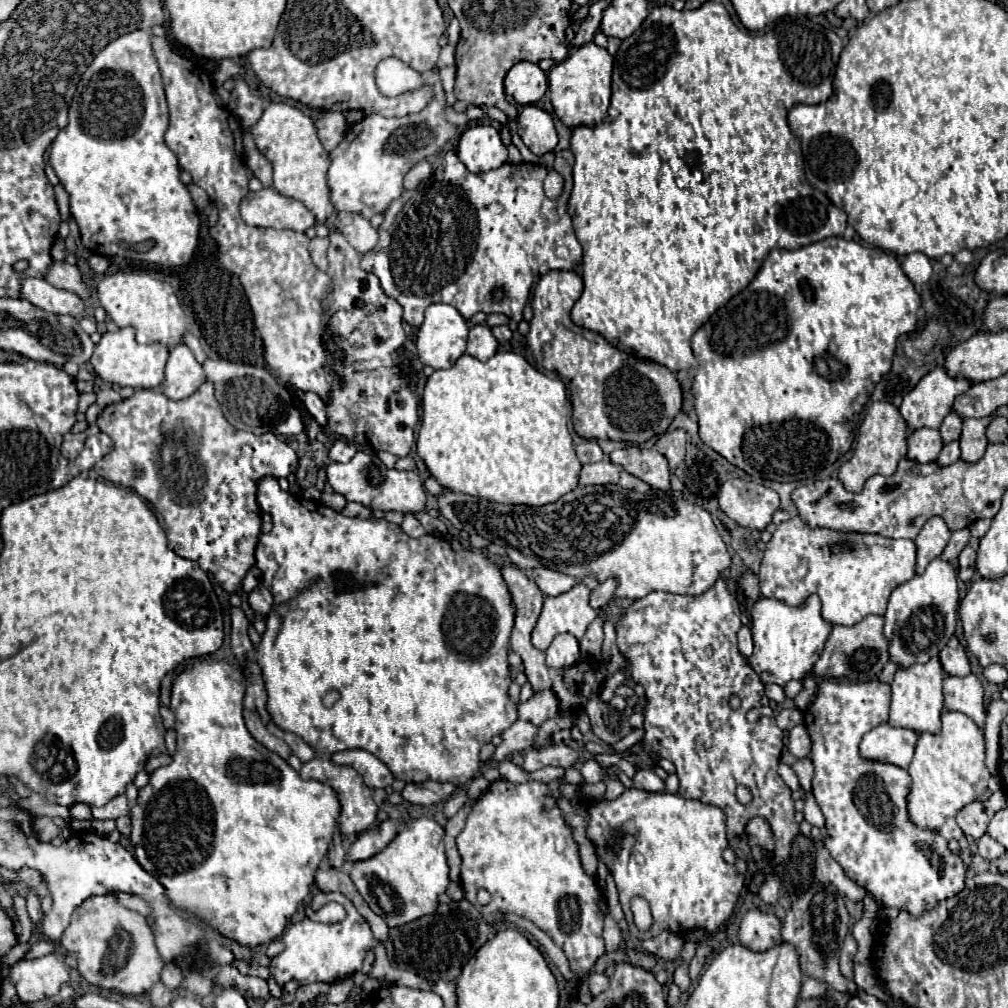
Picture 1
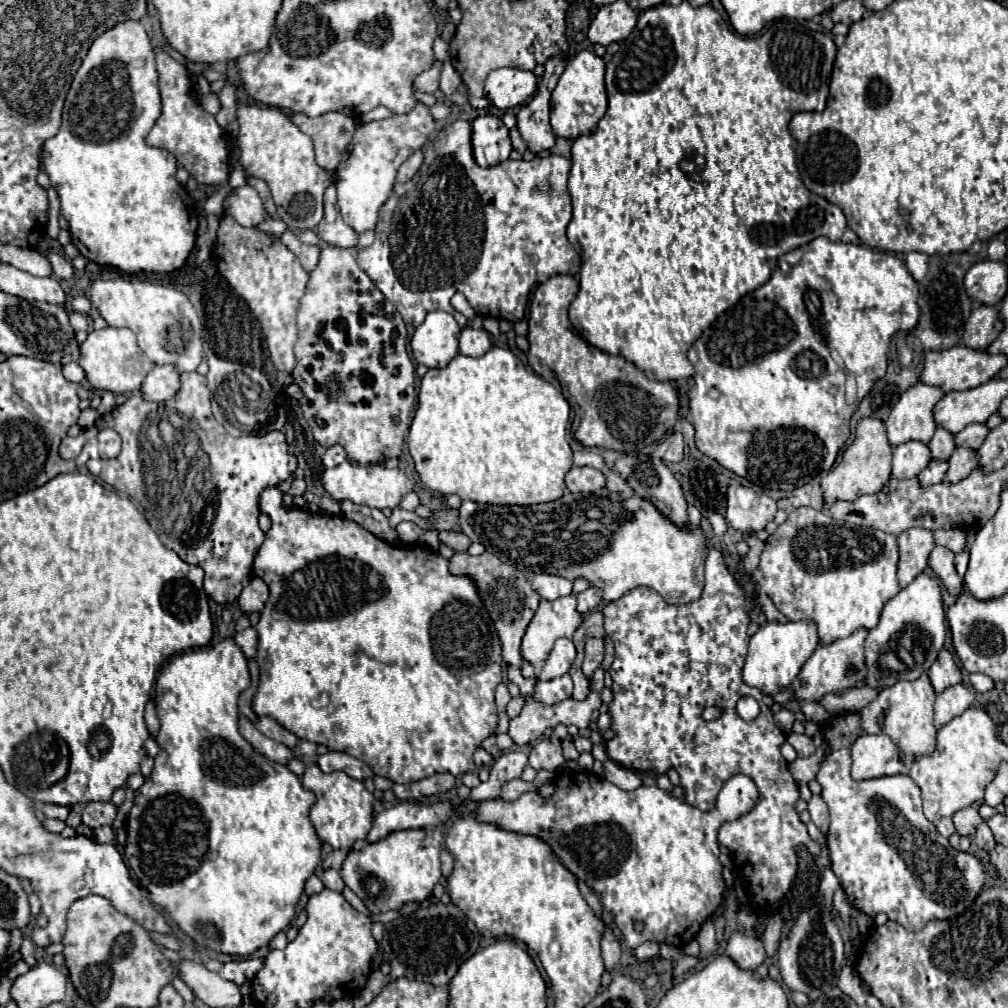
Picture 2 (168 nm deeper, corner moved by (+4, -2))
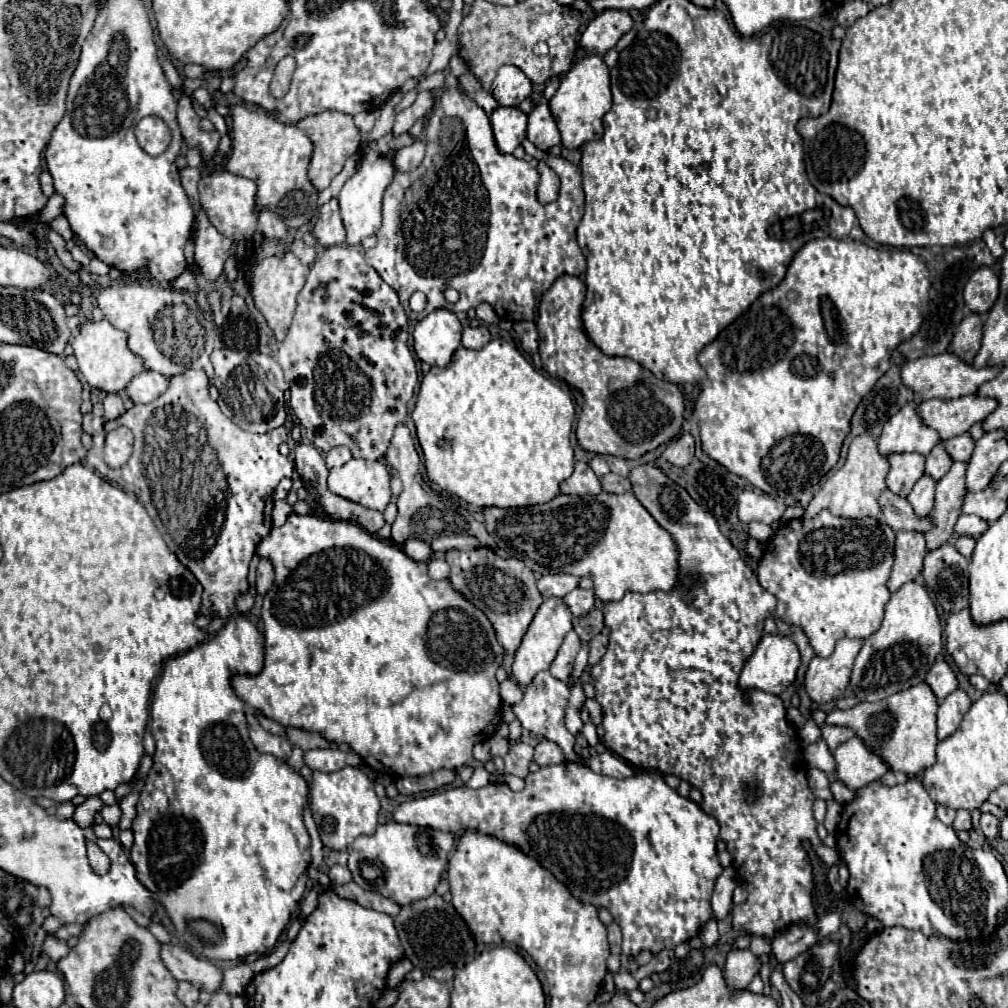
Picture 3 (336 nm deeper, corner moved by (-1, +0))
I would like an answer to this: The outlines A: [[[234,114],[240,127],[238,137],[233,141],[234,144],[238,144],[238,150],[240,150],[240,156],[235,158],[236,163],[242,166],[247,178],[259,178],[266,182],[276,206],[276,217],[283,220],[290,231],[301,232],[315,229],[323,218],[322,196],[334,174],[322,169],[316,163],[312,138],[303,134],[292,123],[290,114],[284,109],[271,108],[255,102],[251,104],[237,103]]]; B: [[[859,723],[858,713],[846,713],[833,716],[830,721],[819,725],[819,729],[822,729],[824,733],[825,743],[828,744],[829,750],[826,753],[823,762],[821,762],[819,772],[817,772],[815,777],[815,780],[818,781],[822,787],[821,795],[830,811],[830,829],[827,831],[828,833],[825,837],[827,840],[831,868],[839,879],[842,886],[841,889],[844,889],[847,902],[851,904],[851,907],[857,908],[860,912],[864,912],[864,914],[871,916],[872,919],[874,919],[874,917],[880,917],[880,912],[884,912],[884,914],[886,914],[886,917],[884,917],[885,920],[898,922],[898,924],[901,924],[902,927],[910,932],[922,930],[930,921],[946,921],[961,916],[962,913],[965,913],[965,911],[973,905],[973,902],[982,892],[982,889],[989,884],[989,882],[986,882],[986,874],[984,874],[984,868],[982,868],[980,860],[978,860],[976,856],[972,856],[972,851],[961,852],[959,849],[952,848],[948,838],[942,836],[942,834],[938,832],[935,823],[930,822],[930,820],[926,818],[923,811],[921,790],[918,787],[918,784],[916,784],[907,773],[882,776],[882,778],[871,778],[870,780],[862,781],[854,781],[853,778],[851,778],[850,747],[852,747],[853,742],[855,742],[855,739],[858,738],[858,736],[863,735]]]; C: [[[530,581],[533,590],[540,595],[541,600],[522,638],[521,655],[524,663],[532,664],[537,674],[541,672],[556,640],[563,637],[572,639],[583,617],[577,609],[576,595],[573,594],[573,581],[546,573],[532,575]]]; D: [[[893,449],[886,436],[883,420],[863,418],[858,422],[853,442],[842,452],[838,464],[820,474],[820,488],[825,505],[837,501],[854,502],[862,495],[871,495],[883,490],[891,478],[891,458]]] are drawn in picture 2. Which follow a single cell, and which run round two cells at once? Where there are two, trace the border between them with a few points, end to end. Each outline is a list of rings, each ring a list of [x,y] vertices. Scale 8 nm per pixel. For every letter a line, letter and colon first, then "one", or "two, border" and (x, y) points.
A: one
B: one
C: two, border (572, 594), (550, 600), (541, 600)
D: one

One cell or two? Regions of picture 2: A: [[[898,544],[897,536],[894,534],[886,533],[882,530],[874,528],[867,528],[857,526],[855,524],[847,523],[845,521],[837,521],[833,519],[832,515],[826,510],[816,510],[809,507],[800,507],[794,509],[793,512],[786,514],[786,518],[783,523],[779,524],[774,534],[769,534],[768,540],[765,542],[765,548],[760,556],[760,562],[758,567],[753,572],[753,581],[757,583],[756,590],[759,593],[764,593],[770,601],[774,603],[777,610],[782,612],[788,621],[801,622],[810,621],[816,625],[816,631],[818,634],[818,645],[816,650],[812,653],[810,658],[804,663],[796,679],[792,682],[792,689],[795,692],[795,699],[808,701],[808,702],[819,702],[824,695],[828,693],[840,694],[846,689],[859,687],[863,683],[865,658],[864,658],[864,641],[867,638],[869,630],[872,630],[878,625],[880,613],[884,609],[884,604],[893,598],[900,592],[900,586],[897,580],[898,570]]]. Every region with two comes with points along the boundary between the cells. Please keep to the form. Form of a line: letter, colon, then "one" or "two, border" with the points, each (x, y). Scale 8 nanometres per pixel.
A: two, border (868, 630), (865, 627), (858, 628), (850, 635), (836, 639), (828, 645), (819, 645)

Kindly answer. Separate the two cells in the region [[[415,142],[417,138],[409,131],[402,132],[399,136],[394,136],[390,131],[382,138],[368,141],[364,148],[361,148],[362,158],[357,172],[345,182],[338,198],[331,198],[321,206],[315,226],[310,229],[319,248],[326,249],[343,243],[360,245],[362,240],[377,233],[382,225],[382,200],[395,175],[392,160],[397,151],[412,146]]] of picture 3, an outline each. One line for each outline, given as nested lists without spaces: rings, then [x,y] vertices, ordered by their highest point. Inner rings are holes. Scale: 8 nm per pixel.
[[[392,131],[388,132],[376,140],[366,143],[361,148],[362,158],[355,172],[341,188],[338,195],[340,216],[346,231],[345,243],[347,245],[360,245],[362,240],[368,236],[373,236],[382,225],[382,200],[395,175],[394,164],[392,162],[397,151],[406,146],[412,146],[417,142],[417,138],[409,131],[402,132],[399,136],[394,136]]]
[[[331,198],[323,204],[316,219],[315,226],[310,230],[317,239],[319,248],[326,249],[345,243],[346,231],[340,216],[338,198]]]

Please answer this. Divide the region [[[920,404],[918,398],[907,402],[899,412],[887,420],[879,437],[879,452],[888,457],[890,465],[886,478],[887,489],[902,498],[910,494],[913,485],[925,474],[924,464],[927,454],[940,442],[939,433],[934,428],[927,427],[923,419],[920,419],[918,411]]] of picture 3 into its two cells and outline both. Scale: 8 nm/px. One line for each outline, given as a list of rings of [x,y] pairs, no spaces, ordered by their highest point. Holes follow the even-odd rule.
[[[920,399],[911,400],[891,416],[883,425],[879,437],[879,452],[889,457],[890,454],[917,452],[927,454],[940,442],[939,433],[920,419]]]
[[[917,452],[890,454],[889,473],[886,478],[887,489],[896,496],[906,498],[913,485],[925,474],[926,456]]]

